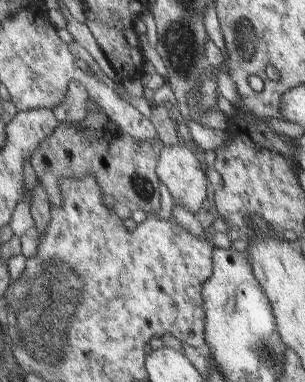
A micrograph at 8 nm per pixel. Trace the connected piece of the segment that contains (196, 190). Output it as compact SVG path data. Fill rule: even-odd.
M183 145L158 146L158 179L163 182L171 200L191 214L202 208L209 182L197 159Z

